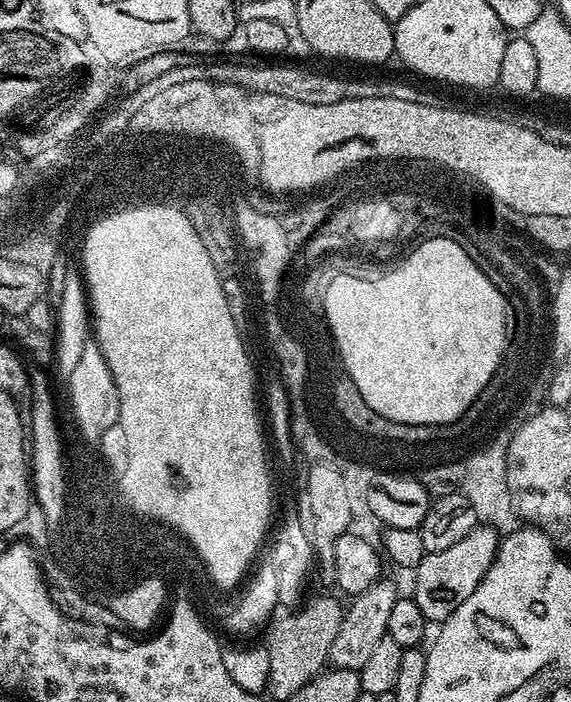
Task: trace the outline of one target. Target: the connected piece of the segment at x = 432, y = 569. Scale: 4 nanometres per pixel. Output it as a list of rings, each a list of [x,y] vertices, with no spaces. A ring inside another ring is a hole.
[[[481,523],[474,530],[470,530],[470,534],[462,538],[462,542],[454,542],[454,546],[446,550],[424,553],[420,564],[414,569],[416,575],[414,599],[418,602],[425,621],[448,620],[450,614],[454,614],[454,610],[458,610],[458,606],[462,606],[462,602],[466,602],[466,598],[470,598],[470,594],[478,590],[478,582],[482,582],[486,570],[490,570],[496,551],[500,548],[501,539],[499,531],[489,524]]]

